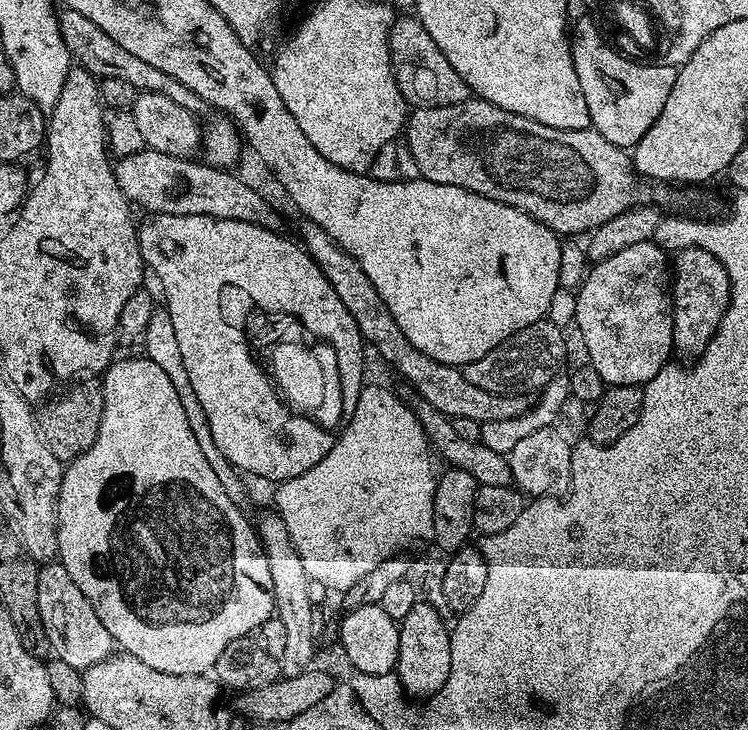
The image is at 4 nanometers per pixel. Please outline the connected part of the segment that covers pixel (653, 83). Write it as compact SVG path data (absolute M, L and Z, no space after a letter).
M587 15L575 21L570 32L574 70L578 70L586 110L590 110L591 127L602 134L606 142L614 142L614 146L631 150L642 134L654 126L658 114L662 114L666 98L672 96L676 80L668 68L636 68L636 64L624 64L620 56L612 56L612 52L600 44L600 36L592 32L593 26L591 15Z

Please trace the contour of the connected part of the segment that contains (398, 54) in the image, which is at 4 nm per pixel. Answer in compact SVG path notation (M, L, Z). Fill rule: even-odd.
M397 15L388 31L388 49L392 59L394 78L398 82L398 90L402 90L405 104L412 108L433 108L434 106L458 106L470 98L466 82L446 62L446 54L438 50L438 45L430 34L426 34L426 26L417 20L415 15Z

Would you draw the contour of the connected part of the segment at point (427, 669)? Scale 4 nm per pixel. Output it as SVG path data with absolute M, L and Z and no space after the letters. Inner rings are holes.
M418 602L410 609L410 614L406 614L406 618L398 621L400 645L394 671L405 693L412 698L427 698L438 694L450 678L452 634L450 624L444 621L445 613L437 608L432 604Z

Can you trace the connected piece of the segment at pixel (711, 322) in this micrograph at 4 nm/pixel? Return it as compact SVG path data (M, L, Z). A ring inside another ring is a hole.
M690 247L675 255L670 282L672 345L677 355L695 358L704 352L720 325L731 300L729 276L725 268L705 248Z

